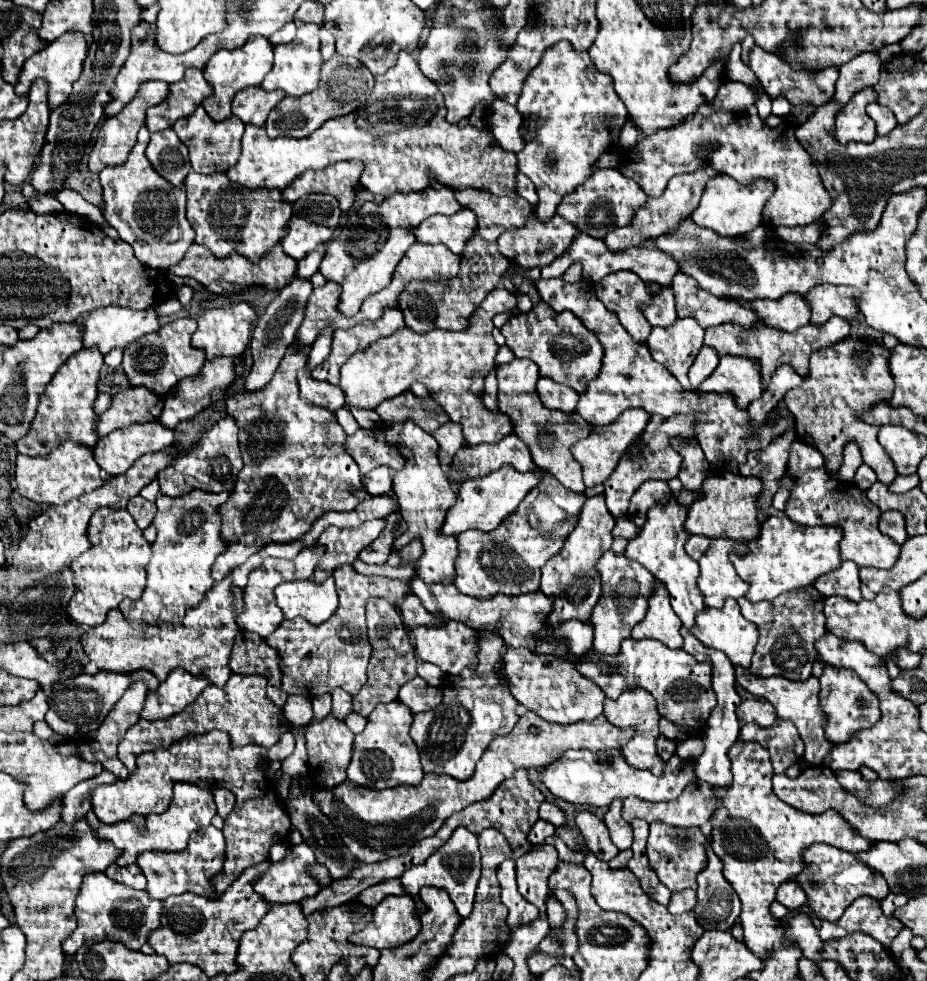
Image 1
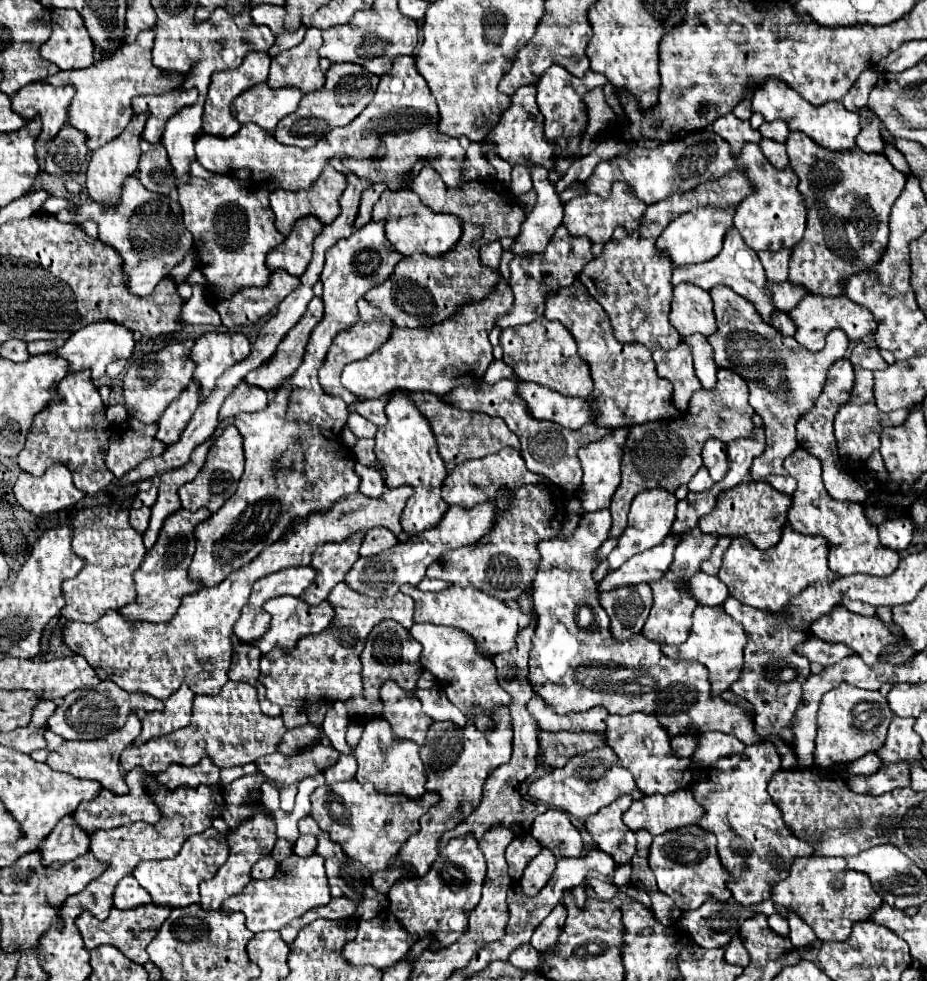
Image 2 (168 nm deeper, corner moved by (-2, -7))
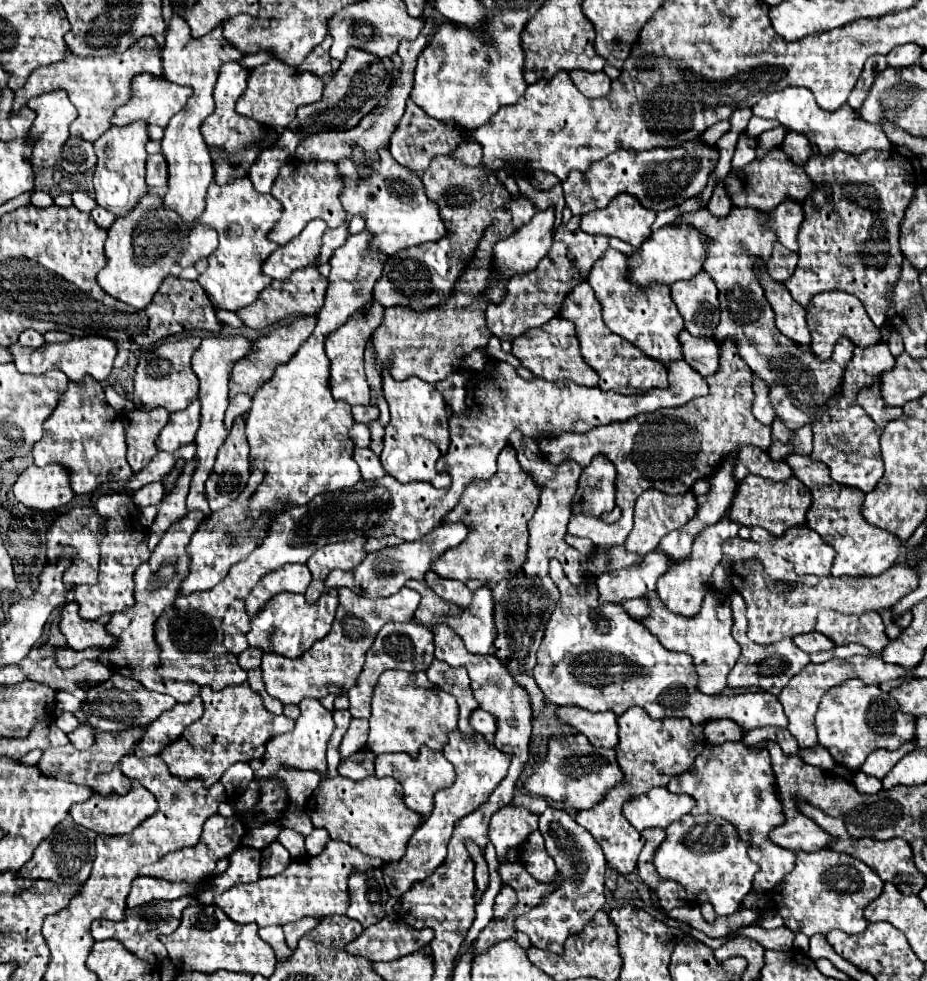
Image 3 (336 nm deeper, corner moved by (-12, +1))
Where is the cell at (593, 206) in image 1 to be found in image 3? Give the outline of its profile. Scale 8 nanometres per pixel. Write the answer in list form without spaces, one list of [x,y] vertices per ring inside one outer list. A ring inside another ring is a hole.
[[[629,193],[617,195],[605,209],[595,209],[581,217],[581,229],[593,235],[619,237],[621,241],[639,247],[649,235],[655,221],[655,211],[643,207]]]

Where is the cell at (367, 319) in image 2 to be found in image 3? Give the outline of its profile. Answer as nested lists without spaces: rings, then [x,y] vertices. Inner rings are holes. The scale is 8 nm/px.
[[[369,301],[367,307],[363,307],[357,315],[351,315],[351,319],[339,327],[337,331],[333,331],[327,339],[325,339],[325,351],[327,357],[331,361],[331,393],[335,399],[343,399],[349,405],[369,405],[369,385],[365,379],[365,347],[371,339],[371,335],[375,333],[377,327],[381,327],[383,323],[383,307],[377,301]]]

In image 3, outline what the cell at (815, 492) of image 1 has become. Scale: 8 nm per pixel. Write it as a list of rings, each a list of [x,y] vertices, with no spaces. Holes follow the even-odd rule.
[[[791,453],[787,459],[787,465],[793,469],[795,477],[811,489],[813,503],[807,511],[807,527],[817,531],[825,543],[835,547],[837,555],[833,561],[831,575],[879,575],[893,567],[901,555],[901,539],[889,531],[881,531],[865,521],[861,515],[861,503],[865,499],[863,491],[857,491],[855,487],[839,485],[831,479],[829,467],[821,461],[811,459],[809,455],[795,455]]]

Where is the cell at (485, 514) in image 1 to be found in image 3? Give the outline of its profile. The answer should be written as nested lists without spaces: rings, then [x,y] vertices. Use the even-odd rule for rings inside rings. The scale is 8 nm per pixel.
[[[441,523],[431,533],[423,535],[417,541],[405,541],[401,545],[371,551],[357,567],[349,571],[341,571],[341,569],[333,571],[329,575],[329,591],[335,591],[339,587],[349,587],[351,591],[365,595],[369,599],[389,597],[397,593],[405,585],[405,581],[411,579],[425,581],[425,573],[431,569],[433,561],[439,559],[449,547],[457,547],[461,541],[465,541],[467,535],[469,535],[469,527],[463,523]]]

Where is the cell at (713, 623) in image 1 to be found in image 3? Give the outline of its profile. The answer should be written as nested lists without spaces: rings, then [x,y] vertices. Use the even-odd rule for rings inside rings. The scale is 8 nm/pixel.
[[[711,589],[709,595],[705,595],[705,603],[703,603],[701,615],[697,615],[697,619],[685,619],[683,615],[673,615],[671,611],[665,611],[665,607],[661,607],[661,599],[657,599],[657,595],[653,595],[653,597],[649,595],[649,603],[651,603],[651,615],[645,617],[645,627],[649,627],[649,631],[659,637],[659,641],[665,649],[683,651],[693,657],[697,673],[699,673],[701,693],[707,693],[707,695],[721,693],[727,687],[727,675],[733,669],[733,665],[737,663],[737,657],[741,653],[739,643],[731,635],[733,617],[731,617],[731,609],[729,609],[729,595],[723,591]]]

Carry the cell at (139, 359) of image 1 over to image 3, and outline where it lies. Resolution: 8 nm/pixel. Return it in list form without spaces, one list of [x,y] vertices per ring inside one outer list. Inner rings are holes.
[[[185,337],[179,341],[163,343],[153,351],[141,353],[135,371],[135,393],[133,403],[137,409],[165,407],[169,413],[181,411],[197,397],[197,375],[191,369],[191,355],[201,345],[199,337]]]

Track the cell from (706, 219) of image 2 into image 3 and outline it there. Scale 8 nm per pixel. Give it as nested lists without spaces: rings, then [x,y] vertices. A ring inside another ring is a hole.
[[[671,223],[657,229],[633,255],[629,255],[629,279],[637,285],[647,283],[675,283],[679,279],[691,279],[703,271],[703,261],[711,239],[687,223]]]

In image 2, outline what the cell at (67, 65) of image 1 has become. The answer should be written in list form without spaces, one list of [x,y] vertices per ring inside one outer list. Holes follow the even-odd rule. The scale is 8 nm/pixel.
[[[31,83],[11,97],[13,111],[31,121],[39,117],[43,123],[41,139],[53,139],[67,123],[67,107],[75,89],[71,85],[53,87],[47,83]]]

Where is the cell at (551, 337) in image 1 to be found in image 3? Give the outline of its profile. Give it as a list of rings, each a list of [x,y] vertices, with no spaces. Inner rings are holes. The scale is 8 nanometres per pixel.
[[[553,317],[549,323],[541,327],[533,327],[525,331],[523,335],[513,339],[513,351],[511,351],[523,367],[527,367],[535,377],[557,381],[557,379],[571,379],[578,385],[595,387],[599,383],[599,375],[581,359],[579,341],[575,335],[575,327],[571,321],[563,317]]]

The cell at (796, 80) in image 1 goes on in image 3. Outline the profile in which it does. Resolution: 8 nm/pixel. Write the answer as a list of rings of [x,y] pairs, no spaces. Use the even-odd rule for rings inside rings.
[[[787,87],[781,91],[775,91],[773,95],[765,95],[759,103],[753,105],[753,115],[763,119],[777,119],[783,127],[789,127],[789,131],[797,131],[805,135],[811,143],[817,145],[821,153],[833,153],[837,149],[847,153],[863,153],[867,149],[891,149],[887,135],[883,133],[881,125],[867,123],[861,119],[861,115],[851,109],[847,103],[841,105],[837,111],[821,111],[817,107],[813,93],[805,87]]]

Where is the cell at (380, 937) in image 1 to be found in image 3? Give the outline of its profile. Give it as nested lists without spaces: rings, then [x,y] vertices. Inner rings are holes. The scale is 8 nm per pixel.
[[[387,915],[375,925],[367,927],[355,941],[347,943],[345,951],[367,957],[369,961],[393,961],[419,951],[431,939],[433,931],[413,929],[403,919]]]

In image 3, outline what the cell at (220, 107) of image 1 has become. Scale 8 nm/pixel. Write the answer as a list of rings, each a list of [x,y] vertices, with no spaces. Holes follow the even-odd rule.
[[[237,61],[231,63],[223,63],[219,67],[219,79],[217,79],[217,87],[215,87],[215,111],[205,119],[205,123],[201,125],[201,133],[205,135],[205,141],[209,147],[221,147],[225,153],[217,155],[211,153],[213,157],[213,165],[215,165],[215,181],[217,183],[229,183],[231,179],[237,179],[241,175],[249,173],[249,167],[255,163],[257,155],[261,153],[259,145],[265,139],[267,127],[261,127],[261,123],[257,123],[255,119],[247,119],[245,115],[235,111],[235,103],[241,97],[241,93],[245,91],[245,83],[249,79],[251,69],[243,67]]]

